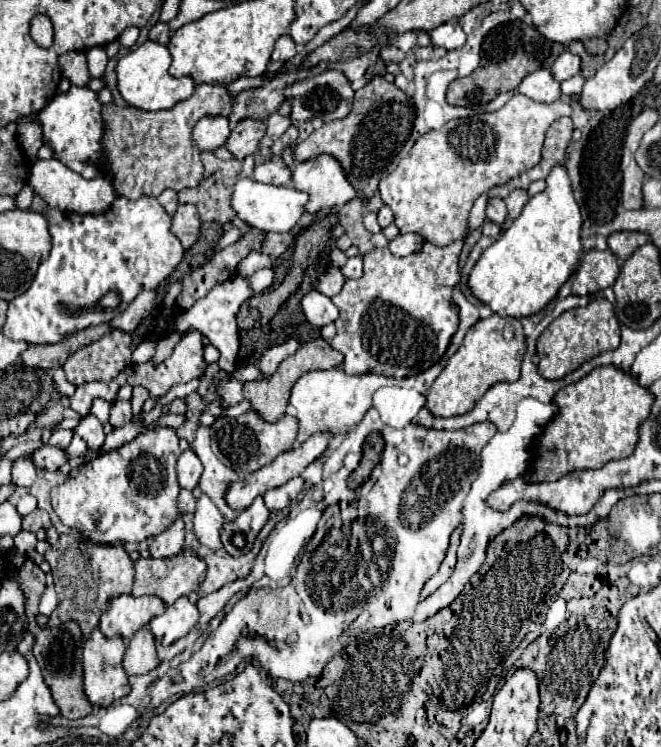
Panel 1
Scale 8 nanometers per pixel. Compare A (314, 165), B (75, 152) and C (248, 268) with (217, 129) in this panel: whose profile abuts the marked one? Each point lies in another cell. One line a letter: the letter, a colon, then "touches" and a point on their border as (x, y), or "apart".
A: apart
B: apart
C: apart

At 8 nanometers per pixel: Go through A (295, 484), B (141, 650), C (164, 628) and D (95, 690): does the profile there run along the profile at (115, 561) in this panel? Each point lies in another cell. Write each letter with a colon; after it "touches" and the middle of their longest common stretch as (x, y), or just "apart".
A: apart
B: apart
C: apart
D: touches (90, 634)

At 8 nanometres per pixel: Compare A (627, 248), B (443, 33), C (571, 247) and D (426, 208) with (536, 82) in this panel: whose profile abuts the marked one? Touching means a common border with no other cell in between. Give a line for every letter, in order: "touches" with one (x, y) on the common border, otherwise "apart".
A: apart
B: apart
C: apart
D: touches (534, 99)

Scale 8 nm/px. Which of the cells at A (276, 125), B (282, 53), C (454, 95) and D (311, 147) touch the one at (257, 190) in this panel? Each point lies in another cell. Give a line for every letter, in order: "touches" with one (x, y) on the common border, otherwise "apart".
A: apart
B: apart
C: apart
D: apart

